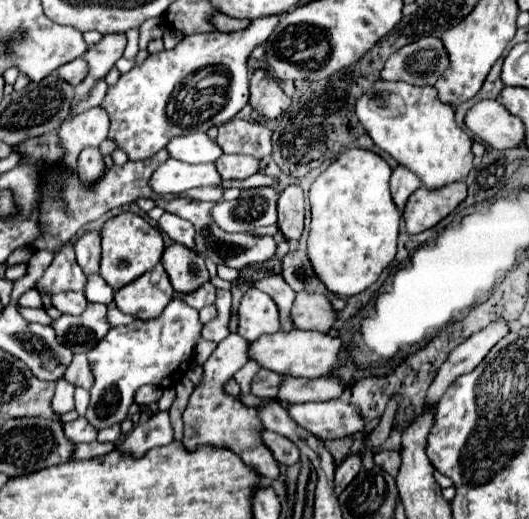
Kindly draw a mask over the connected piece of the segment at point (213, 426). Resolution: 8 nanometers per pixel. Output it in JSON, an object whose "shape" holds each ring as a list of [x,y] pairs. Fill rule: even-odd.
{"shape":[[[229,334],[225,340],[219,342],[209,360],[203,364],[203,384],[193,390],[189,404],[183,412],[183,446],[187,450],[195,450],[197,446],[207,444],[215,448],[227,448],[235,452],[247,466],[251,466],[261,478],[275,480],[279,476],[279,466],[269,448],[265,448],[261,442],[259,430],[263,426],[259,422],[257,410],[243,406],[235,396],[223,392],[225,380],[229,380],[248,360],[247,341],[239,334]]]}

